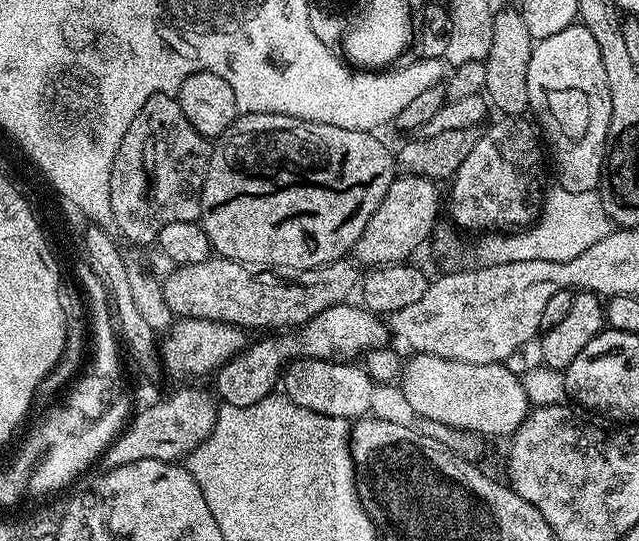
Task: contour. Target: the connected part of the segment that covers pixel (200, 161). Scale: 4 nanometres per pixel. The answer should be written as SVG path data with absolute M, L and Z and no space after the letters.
M175 94L155 95L138 109L138 117L130 121L118 153L114 153L114 165L110 169L110 209L114 209L116 231L124 234L132 243L157 242L159 231L174 222L197 222L204 188L204 174L212 156L213 144L182 113L182 105Z

